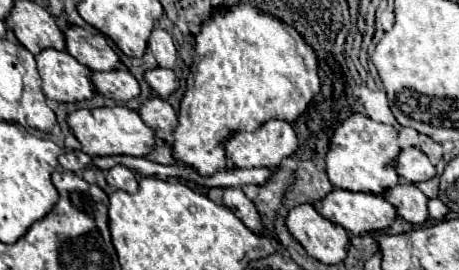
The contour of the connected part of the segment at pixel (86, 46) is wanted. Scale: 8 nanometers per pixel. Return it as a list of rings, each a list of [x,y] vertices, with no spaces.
[[[69,27],[65,31],[67,53],[71,53],[81,65],[93,71],[115,71],[121,61],[105,35],[91,35],[81,27]]]

